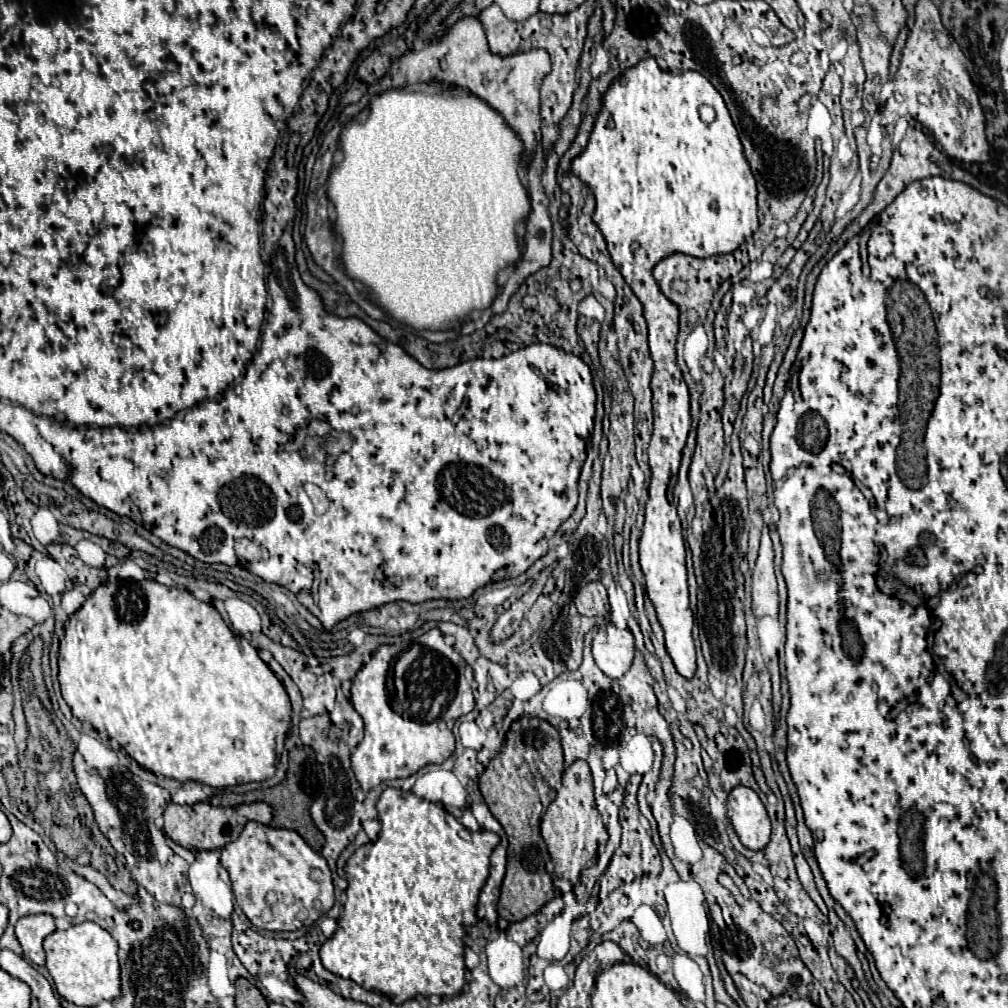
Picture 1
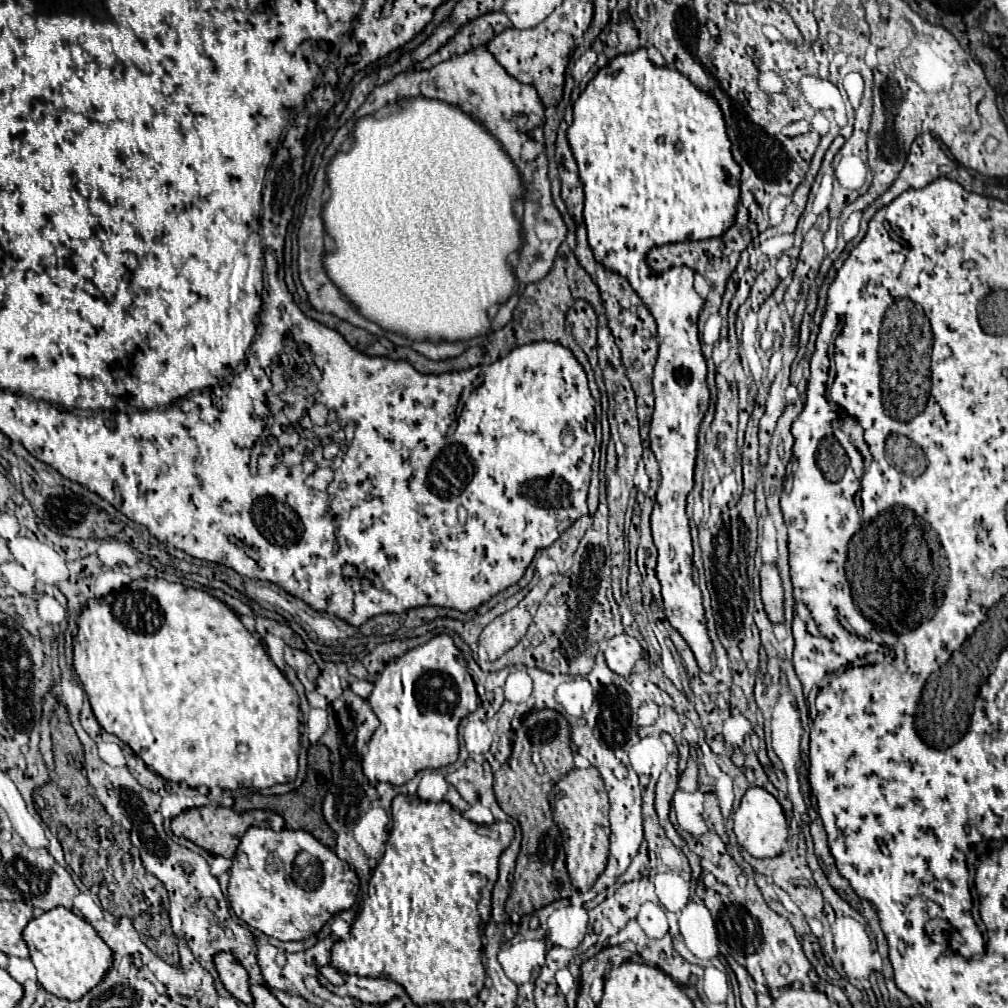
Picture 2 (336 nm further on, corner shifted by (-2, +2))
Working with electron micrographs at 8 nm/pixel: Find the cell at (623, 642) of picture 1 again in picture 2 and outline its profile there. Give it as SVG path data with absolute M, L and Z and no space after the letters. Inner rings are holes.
M628 634L612 636L604 650L608 668L624 678L628 678L632 674L632 668L640 656L642 656L642 646L638 644L636 638L628 636Z

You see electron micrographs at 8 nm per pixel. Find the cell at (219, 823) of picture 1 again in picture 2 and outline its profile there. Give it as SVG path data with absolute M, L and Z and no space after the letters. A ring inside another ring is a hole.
M202 806L202 808L190 808L182 814L178 814L172 820L172 832L176 836L184 836L190 842L198 844L200 848L208 850L210 854L218 854L224 858L232 858L240 846L240 840L244 836L244 832L250 826L262 826L262 828L272 828L272 830L282 830L284 828L284 820L280 814L270 812L270 810L250 810L250 812L242 812L236 814L232 808L222 808L222 806Z

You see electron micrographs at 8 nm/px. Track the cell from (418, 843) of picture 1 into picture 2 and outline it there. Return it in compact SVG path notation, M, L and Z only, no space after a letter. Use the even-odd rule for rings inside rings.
M398 794L394 800L392 800L392 832L390 832L390 838L386 842L386 852L382 856L382 860L376 864L376 868L372 870L372 878L368 882L368 898L364 900L364 906L360 910L360 914L356 916L354 924L352 924L352 930L350 930L350 938L348 940L340 940L332 946L332 966L338 968L340 972L346 972L346 974L356 974L356 976L368 976L368 978L390 978L394 982L398 982L410 996L410 1000L416 1004L416 1006L426 1006L426 1004L432 1004L432 1002L466 1002L474 996L478 996L478 992L482 990L484 986L484 978L486 978L486 972L484 972L484 966L482 966L482 958L480 958L480 952L482 952L482 942L480 942L480 936L490 920L490 896L492 896L492 888L494 888L494 882L498 878L498 858L500 854L510 846L514 838L514 826L510 822L498 822L496 824L496 830L490 830L490 826L482 826L474 824L470 820L466 820L460 811L454 810L448 802L438 802L438 804L432 804L432 802L422 802L418 796L406 796L406 794Z

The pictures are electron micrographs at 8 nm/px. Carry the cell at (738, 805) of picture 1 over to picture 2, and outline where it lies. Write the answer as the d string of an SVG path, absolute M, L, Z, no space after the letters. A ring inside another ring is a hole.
M750 786L740 802L740 808L734 814L734 834L738 838L738 844L748 854L752 854L756 858L776 856L788 836L788 822L784 818L784 812L782 812L782 806L778 804L778 800L764 788Z

